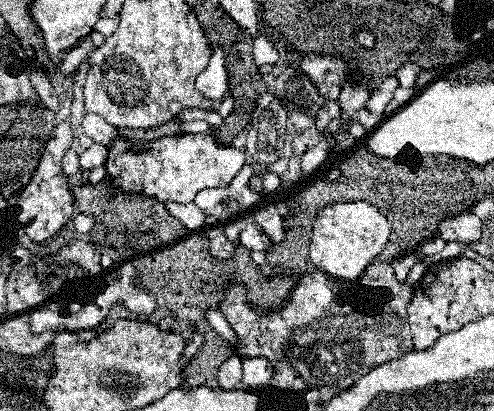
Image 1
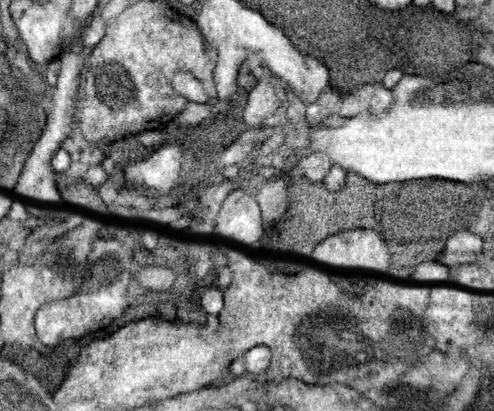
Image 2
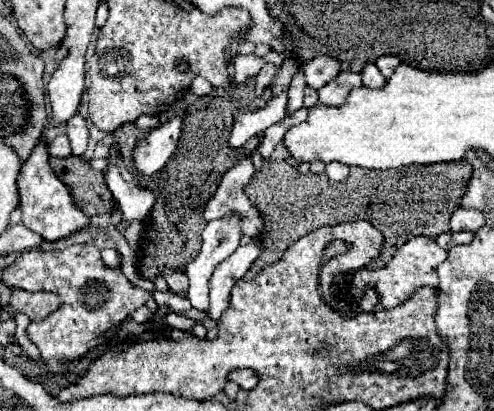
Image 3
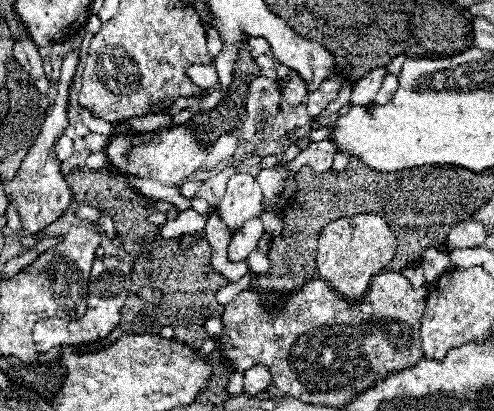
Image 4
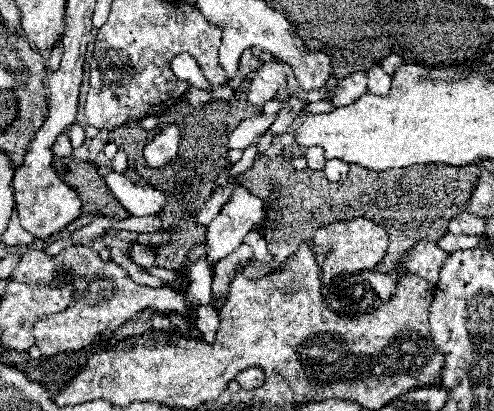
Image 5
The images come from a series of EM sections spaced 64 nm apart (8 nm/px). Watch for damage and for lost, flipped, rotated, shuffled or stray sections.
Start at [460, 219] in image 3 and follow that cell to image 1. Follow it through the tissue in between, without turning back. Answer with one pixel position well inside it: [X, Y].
[463, 228]

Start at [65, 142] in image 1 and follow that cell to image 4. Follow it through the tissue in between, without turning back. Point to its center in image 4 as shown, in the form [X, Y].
[39, 192]

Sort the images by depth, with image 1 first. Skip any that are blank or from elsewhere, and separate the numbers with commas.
1, 4, 2, 5, 3

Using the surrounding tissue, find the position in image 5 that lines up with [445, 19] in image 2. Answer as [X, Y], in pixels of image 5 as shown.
[447, 6]

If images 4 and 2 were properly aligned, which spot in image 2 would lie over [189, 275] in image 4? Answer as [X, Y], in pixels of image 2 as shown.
[192, 255]

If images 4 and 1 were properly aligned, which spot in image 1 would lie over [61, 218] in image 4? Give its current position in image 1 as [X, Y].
[67, 229]

